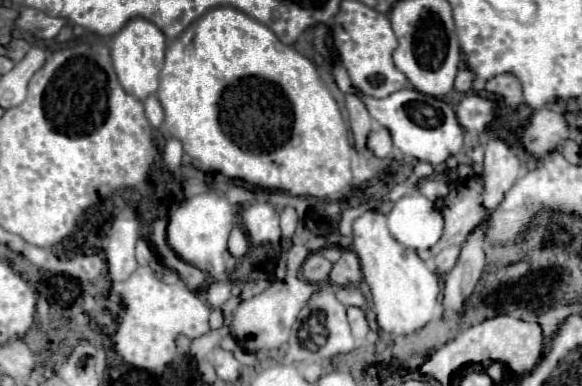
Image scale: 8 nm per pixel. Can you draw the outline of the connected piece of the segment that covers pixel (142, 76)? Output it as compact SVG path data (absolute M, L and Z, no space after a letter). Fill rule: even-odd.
M132 18L114 38L110 44L112 50L112 64L118 74L118 80L126 92L130 92L134 98L144 100L152 94L156 94L158 88L158 76L162 74L164 64L164 50L166 50L166 36L160 32L158 26L144 18Z

